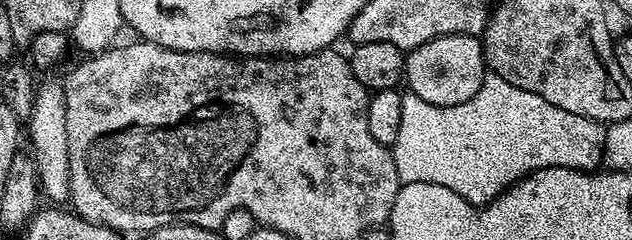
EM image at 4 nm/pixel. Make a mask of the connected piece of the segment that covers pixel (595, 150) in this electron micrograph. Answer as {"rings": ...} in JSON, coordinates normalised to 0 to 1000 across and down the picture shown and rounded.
{"rings":[[[778,300],[769,304],[764,350],[758,350],[758,383],[752,383],[752,400],[745,400],[745,417],[739,417],[733,433],[690,442],[688,433],[676,433],[676,417],[663,417],[663,400],[650,388],[642,388],[636,404],[634,433],[638,442],[638,500],[631,517],[631,567],[619,621],[625,667],[625,700],[631,717],[636,763],[701,767],[701,783],[714,783],[714,800],[733,817],[733,833],[739,833],[747,858],[767,858],[816,767],[823,742],[832,742],[835,725],[843,725],[848,708],[903,700],[905,708],[938,717],[953,688],[957,650],[957,525],[953,513],[935,500],[929,483],[910,483],[910,467],[891,467],[891,450],[878,450],[878,433],[859,417],[859,400],[847,400],[847,383],[832,383],[829,367],[815,367],[815,350],[802,350],[802,333],[796,333],[796,317]]]}

